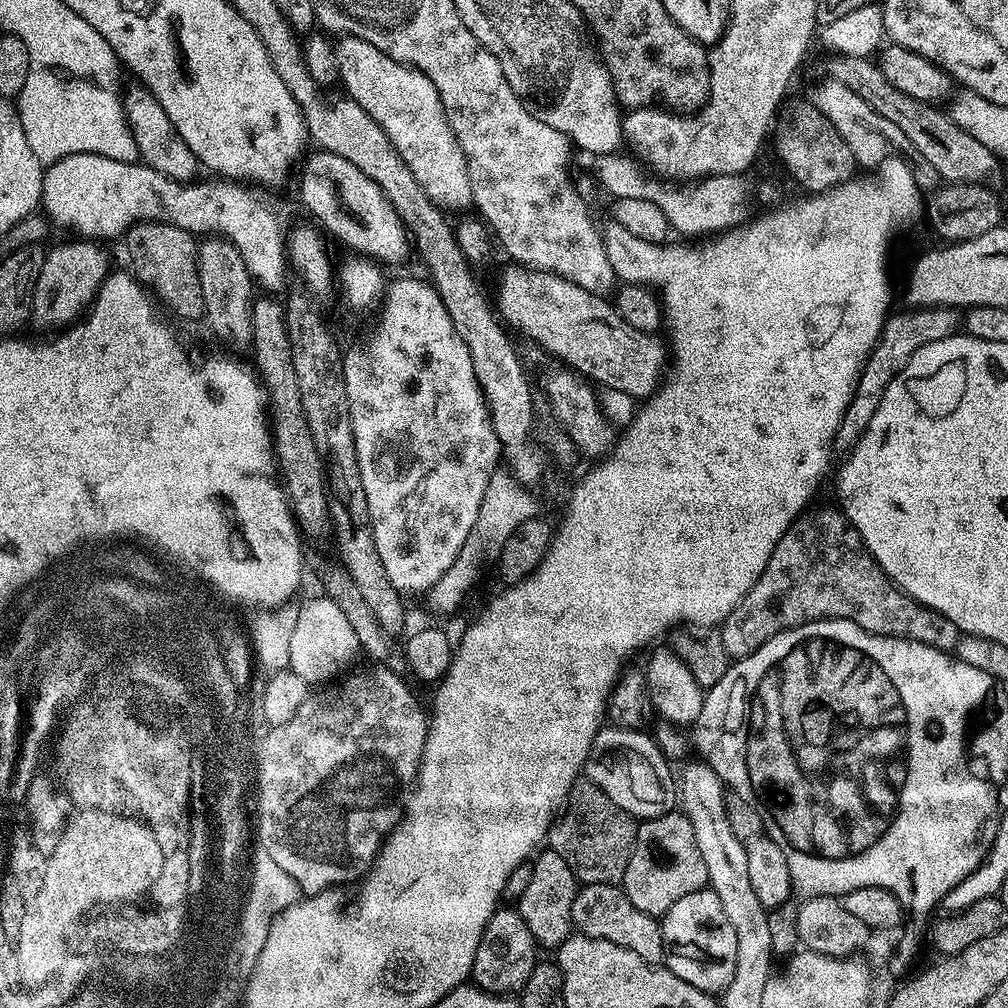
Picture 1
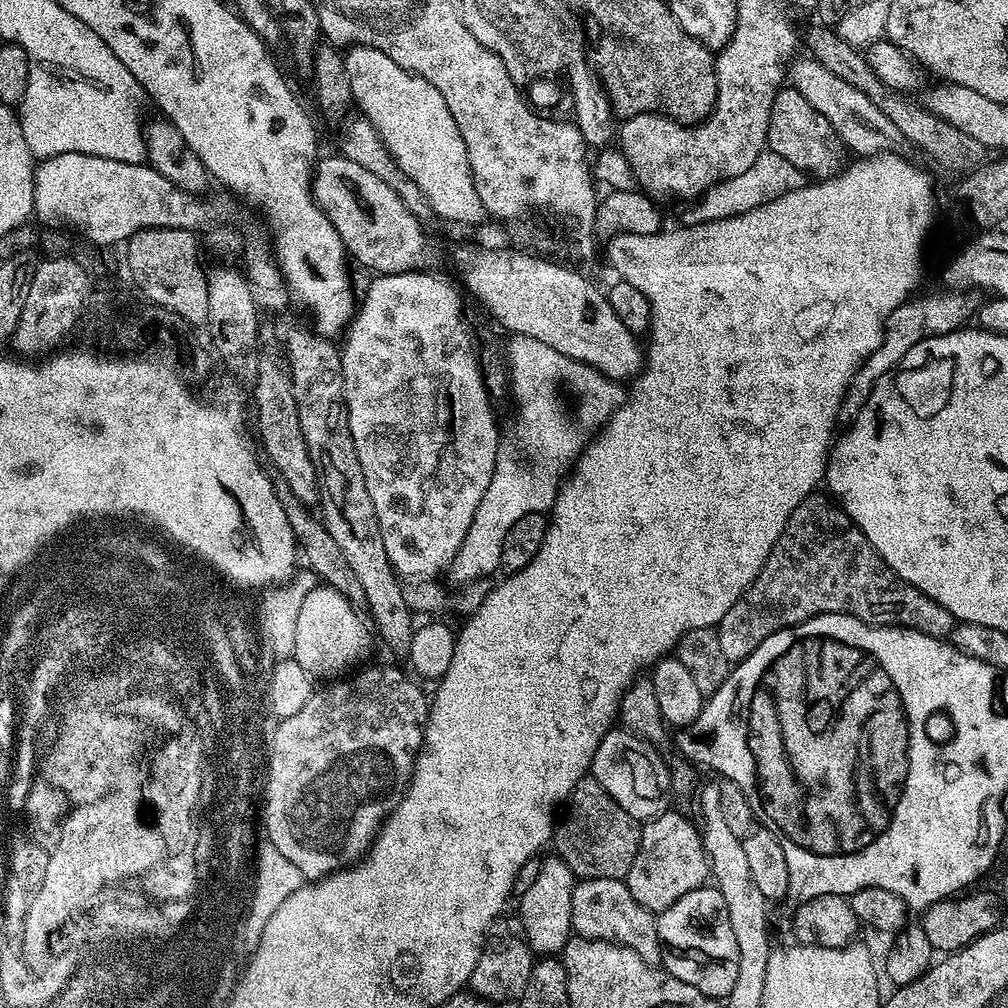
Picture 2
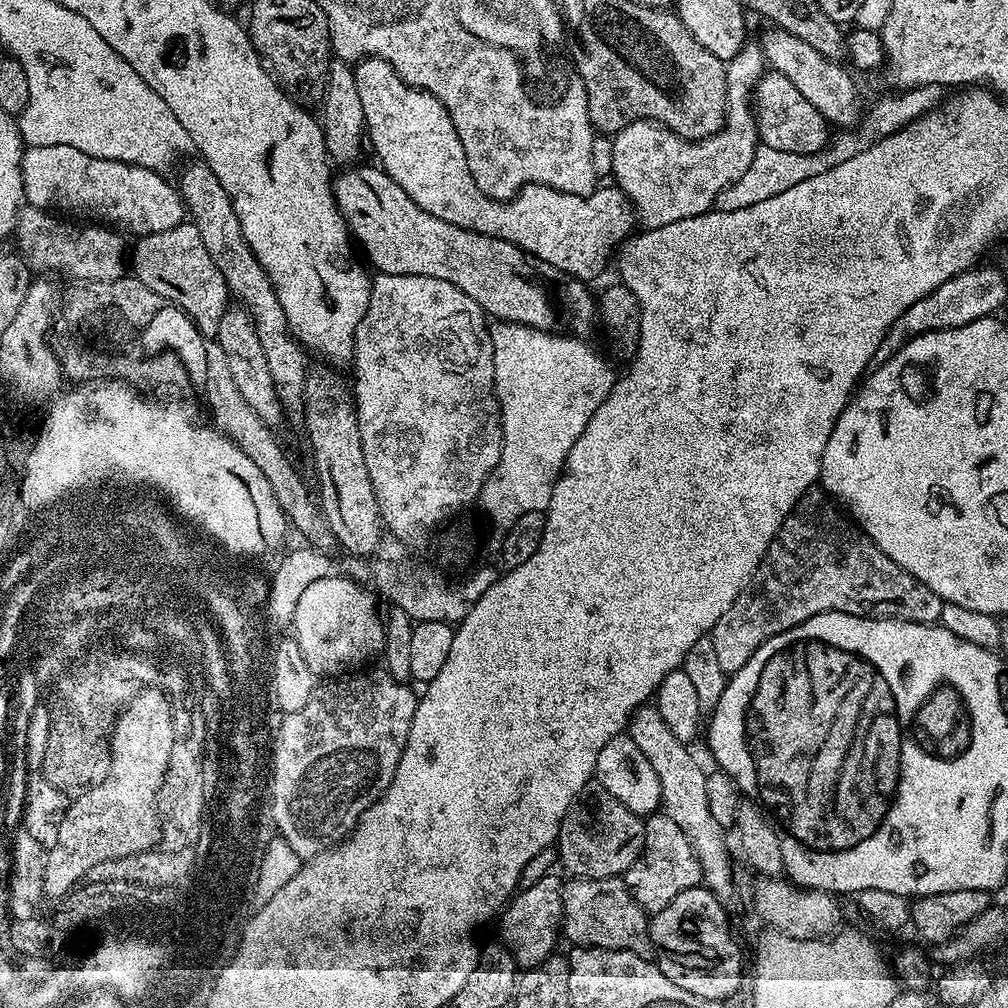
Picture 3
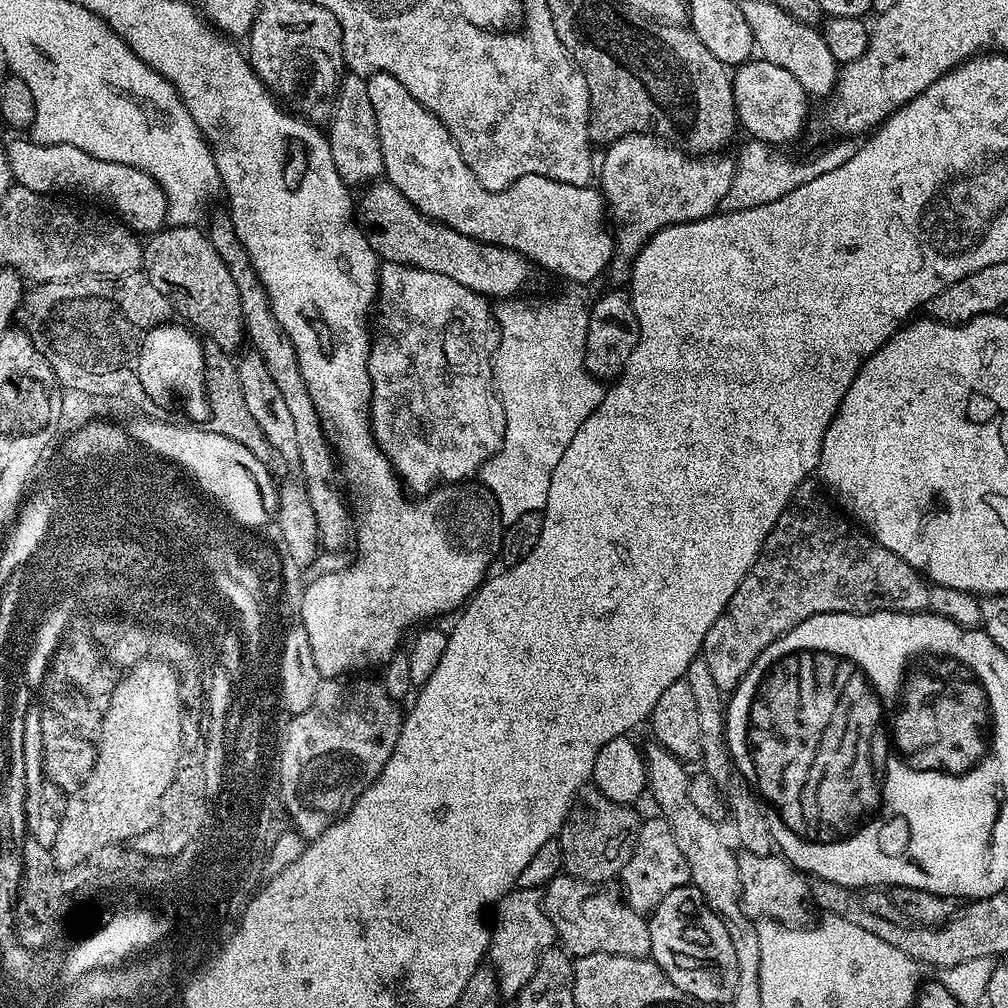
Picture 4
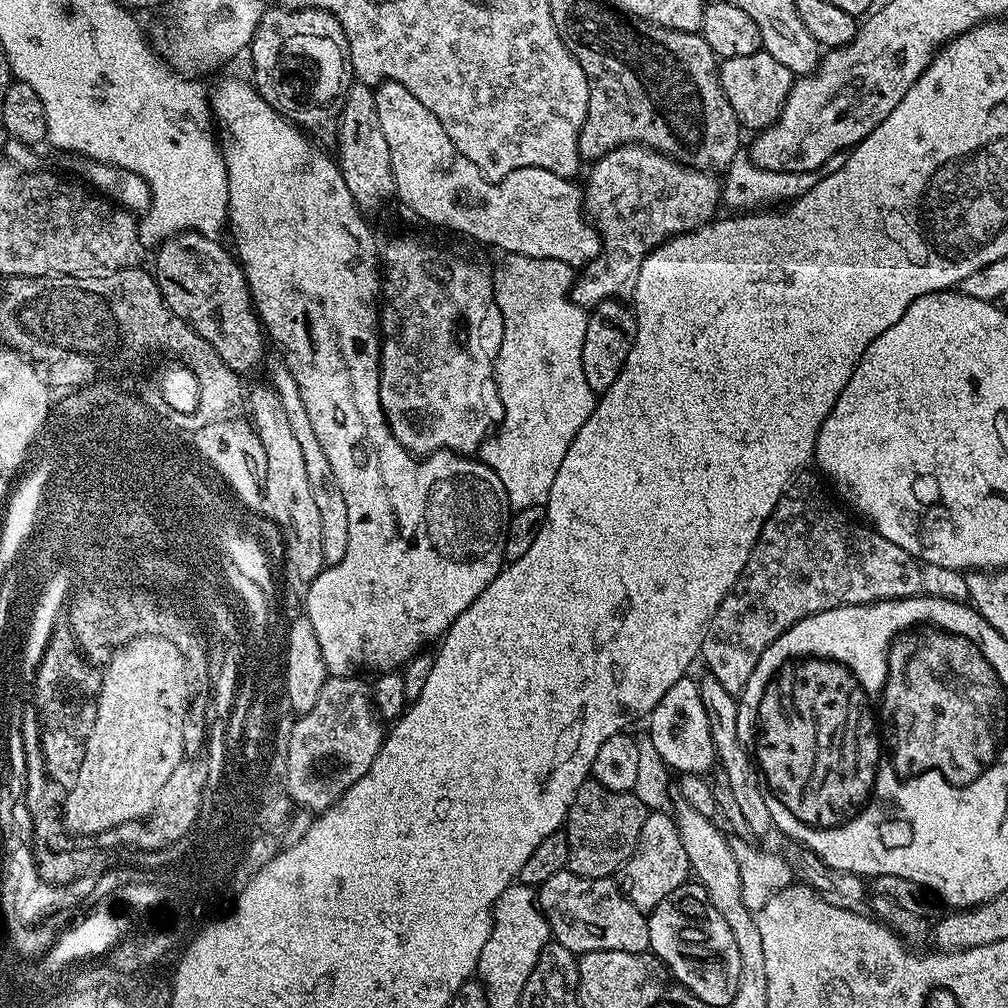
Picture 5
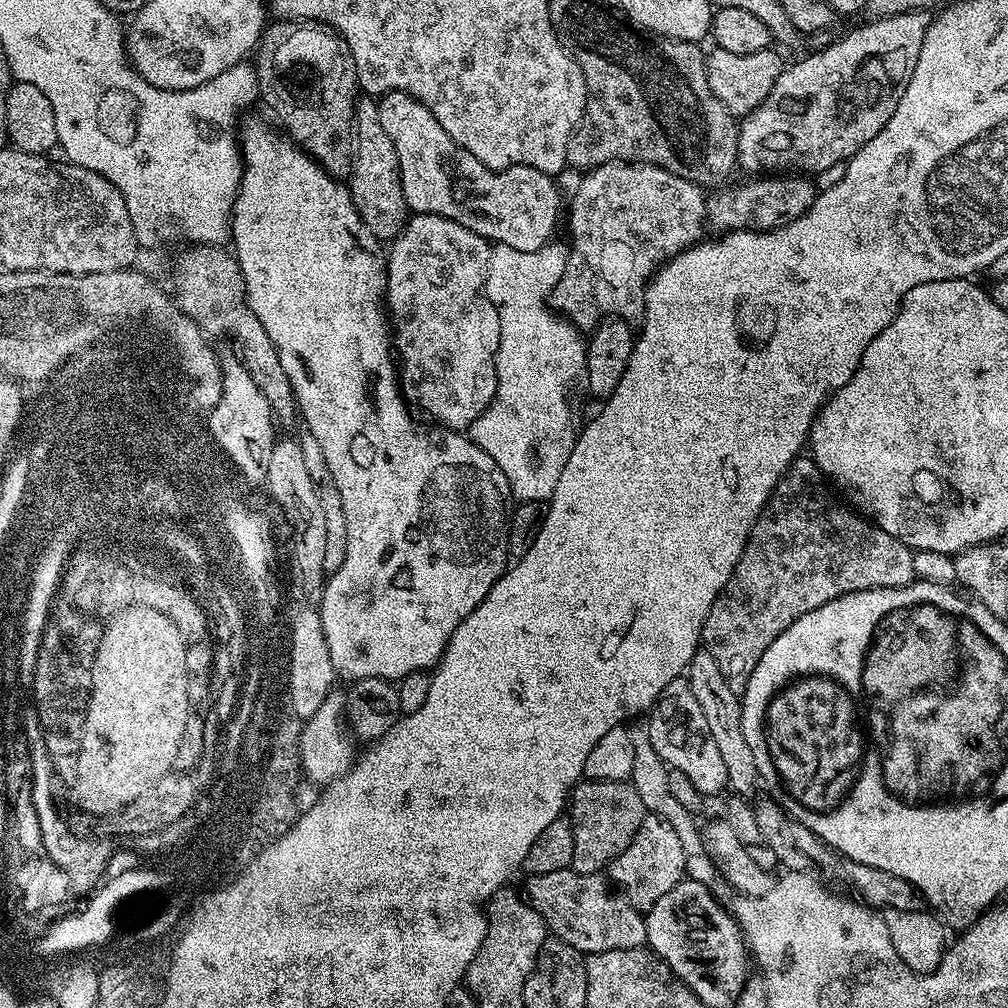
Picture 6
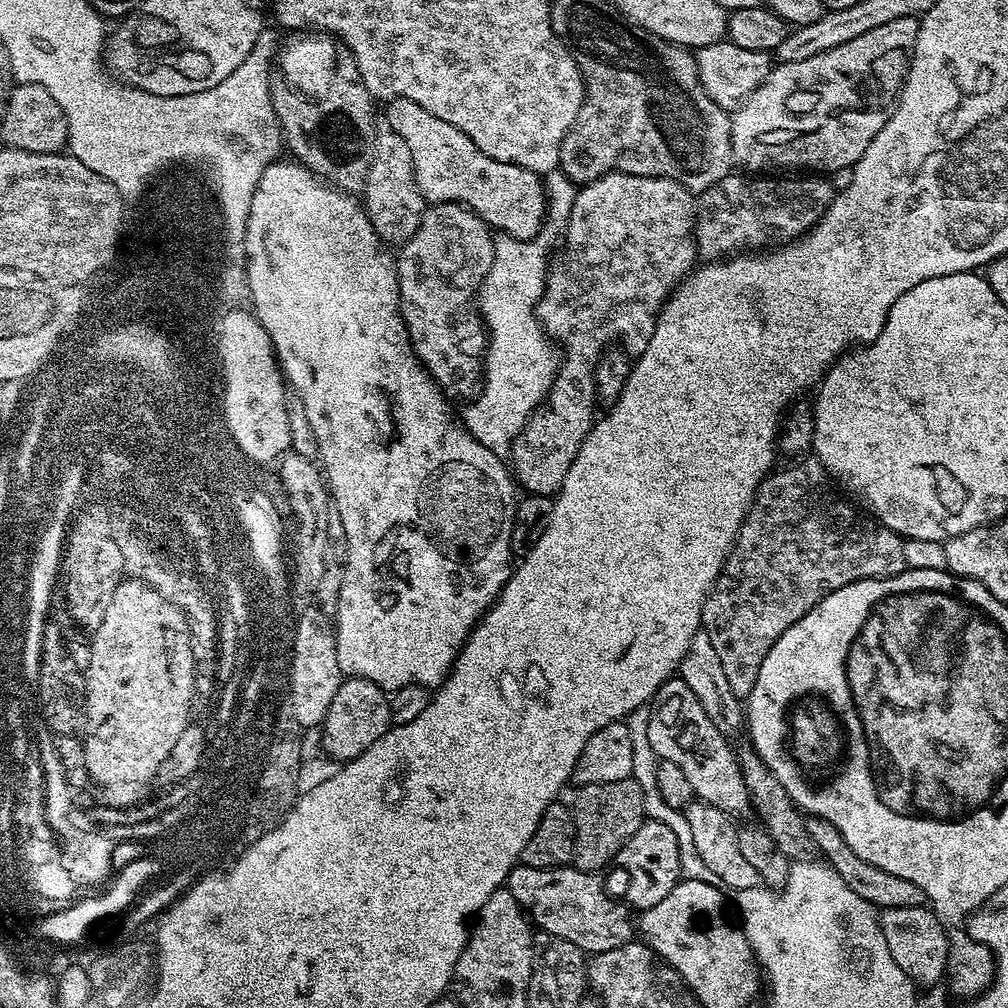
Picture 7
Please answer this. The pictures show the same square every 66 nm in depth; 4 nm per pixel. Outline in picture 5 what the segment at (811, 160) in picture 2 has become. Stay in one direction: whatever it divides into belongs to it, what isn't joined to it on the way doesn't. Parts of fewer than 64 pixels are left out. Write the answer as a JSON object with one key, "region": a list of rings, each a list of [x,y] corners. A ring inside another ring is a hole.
{"region":[[[761,50],[754,54],[745,54],[742,58],[720,60],[718,67],[722,90],[730,106],[734,106],[738,122],[745,129],[763,130],[780,117],[784,99],[788,97],[788,91],[794,83],[794,73],[786,70],[782,62],[770,58],[768,52]]]}

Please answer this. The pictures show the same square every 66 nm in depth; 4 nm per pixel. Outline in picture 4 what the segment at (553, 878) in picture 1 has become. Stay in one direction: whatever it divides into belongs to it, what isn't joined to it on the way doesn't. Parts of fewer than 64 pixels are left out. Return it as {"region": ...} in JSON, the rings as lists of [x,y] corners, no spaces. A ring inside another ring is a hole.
{"region":[[[513,888],[498,901],[495,912],[496,928],[494,924],[490,936],[490,964],[495,971],[501,997],[515,998],[519,996],[522,986],[534,978],[541,954],[557,943],[556,931],[544,913],[541,893],[535,888]]]}

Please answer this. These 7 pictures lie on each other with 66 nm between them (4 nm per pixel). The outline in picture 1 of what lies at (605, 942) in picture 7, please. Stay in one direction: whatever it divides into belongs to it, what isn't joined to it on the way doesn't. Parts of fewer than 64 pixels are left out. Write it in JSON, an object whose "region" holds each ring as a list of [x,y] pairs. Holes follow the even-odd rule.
{"region":[[[585,884],[577,891],[572,907],[572,923],[577,933],[590,938],[614,942],[626,950],[634,950],[638,958],[651,964],[664,964],[664,939],[660,920],[646,914],[630,902],[623,887],[615,884]]]}

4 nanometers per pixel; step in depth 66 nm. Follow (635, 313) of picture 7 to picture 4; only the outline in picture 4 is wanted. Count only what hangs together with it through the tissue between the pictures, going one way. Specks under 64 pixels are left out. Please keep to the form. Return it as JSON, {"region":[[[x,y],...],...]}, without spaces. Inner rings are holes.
{"region":[[[631,132],[628,136],[618,138],[607,145],[604,161],[598,164],[598,187],[604,194],[607,215],[614,229],[614,252],[610,265],[610,276],[616,280],[627,281],[630,276],[630,265],[642,246],[654,234],[663,228],[675,224],[685,224],[691,220],[701,220],[713,215],[723,205],[726,194],[730,190],[730,182],[734,182],[736,161],[728,154],[710,156],[689,156],[681,148],[675,148],[664,140],[647,132]]]}

